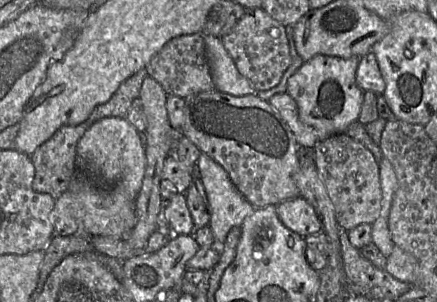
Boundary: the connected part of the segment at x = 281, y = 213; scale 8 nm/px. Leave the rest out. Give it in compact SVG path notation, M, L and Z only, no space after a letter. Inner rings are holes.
M300 196L276 205L276 212L287 229L303 238L323 231L322 221L316 210Z

